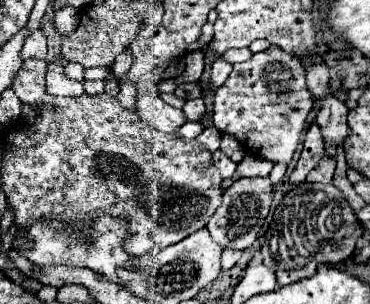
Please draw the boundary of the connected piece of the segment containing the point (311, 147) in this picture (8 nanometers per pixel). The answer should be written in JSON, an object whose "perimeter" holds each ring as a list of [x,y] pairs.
{"perimeter":[[[312,123],[306,133],[304,149],[302,149],[302,155],[296,163],[296,169],[290,173],[290,185],[304,183],[306,175],[320,163],[322,157],[324,157],[324,141],[320,135],[320,127],[316,123]]]}

